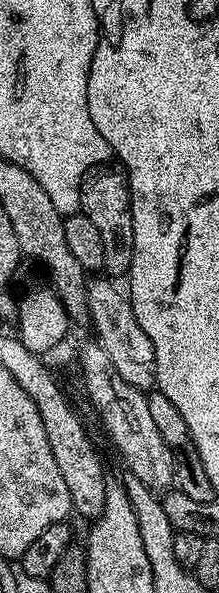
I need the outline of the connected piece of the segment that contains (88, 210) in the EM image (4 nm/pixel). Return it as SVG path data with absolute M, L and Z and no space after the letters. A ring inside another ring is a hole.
M118 165L93 167L82 179L81 214L93 221L100 229L104 241L104 265L102 271L107 276L125 276L132 265L134 234L132 233L132 209L130 208L130 181L127 172Z

